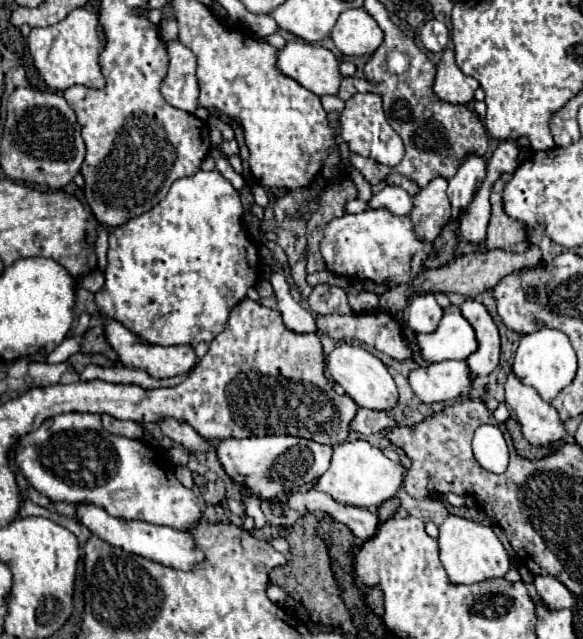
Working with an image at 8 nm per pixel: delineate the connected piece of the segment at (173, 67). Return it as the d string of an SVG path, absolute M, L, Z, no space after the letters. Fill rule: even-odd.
M180 41L166 43L170 67L162 81L160 93L166 103L176 109L194 113L198 107L198 81L196 81L196 57Z

